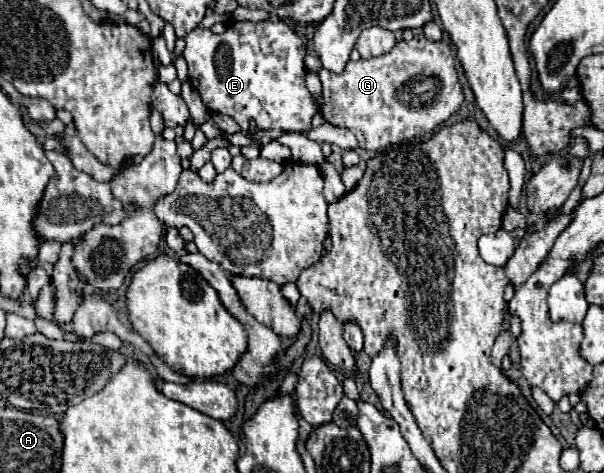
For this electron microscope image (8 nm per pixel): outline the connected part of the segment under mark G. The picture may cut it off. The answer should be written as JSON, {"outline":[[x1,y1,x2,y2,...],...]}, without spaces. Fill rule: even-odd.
{"outline":[[415,34,411,42,397,42,391,52,379,58,349,62,341,74,321,68,318,76,323,95,319,112,325,122,351,130,359,146,371,152,379,152,399,140,425,136,457,114,465,102,451,46,433,42,425,34]]}

